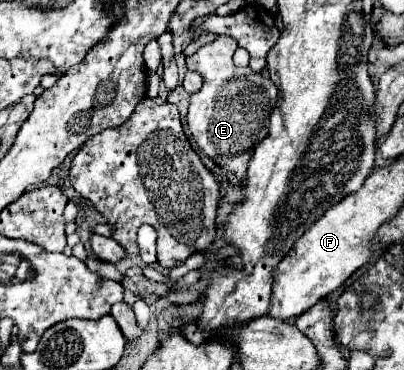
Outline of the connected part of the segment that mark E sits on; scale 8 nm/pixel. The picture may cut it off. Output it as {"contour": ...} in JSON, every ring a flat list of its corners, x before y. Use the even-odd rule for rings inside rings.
{"contour":[[221,35,217,41,187,57,187,69,203,77,203,87,199,93,191,95,187,121,199,149,229,175,231,183,235,183,235,179,241,183,253,149,269,133,269,113,275,109,279,93,273,81,265,79,261,73,253,73,249,67,237,67,233,63,235,49,237,41]]}

